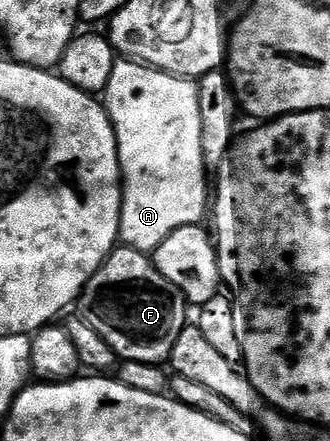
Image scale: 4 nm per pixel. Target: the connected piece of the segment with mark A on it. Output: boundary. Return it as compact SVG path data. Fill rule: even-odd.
M120 57L117 58L114 69L110 73L110 81L102 92L102 102L112 122L112 128L116 134L118 153L120 154L120 173L122 176L124 200L120 210L119 242L125 247L133 247L136 251L145 253L155 252L156 247L162 245L162 241L166 241L166 237L170 237L170 233L174 233L174 229L185 227L186 225L199 224L203 220L200 218L203 217L204 210L207 207L209 210L210 207L210 175L204 166L204 154L202 153L202 109L198 109L198 89L196 88L196 83L191 79L183 79L177 75L171 75L153 67L147 67L145 63L137 63L133 60Z

